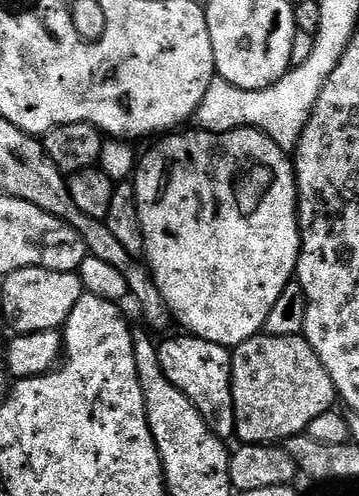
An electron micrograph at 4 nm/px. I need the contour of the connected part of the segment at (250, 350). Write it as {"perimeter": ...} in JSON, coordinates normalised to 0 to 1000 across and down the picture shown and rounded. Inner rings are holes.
{"perimeter":[[[727,673],[699,677],[682,694],[663,696],[646,710],[646,792],[652,794],[652,843],[657,845],[655,885],[669,895],[741,895],[749,899],[766,897],[772,891],[799,891],[819,879],[855,873],[858,861],[875,849],[875,843],[889,843],[897,835],[928,829],[933,815],[925,813],[939,813],[942,806],[936,780],[908,746],[908,738],[897,738],[886,714],[875,714],[875,706],[850,690],[844,675],[763,679]]]}

